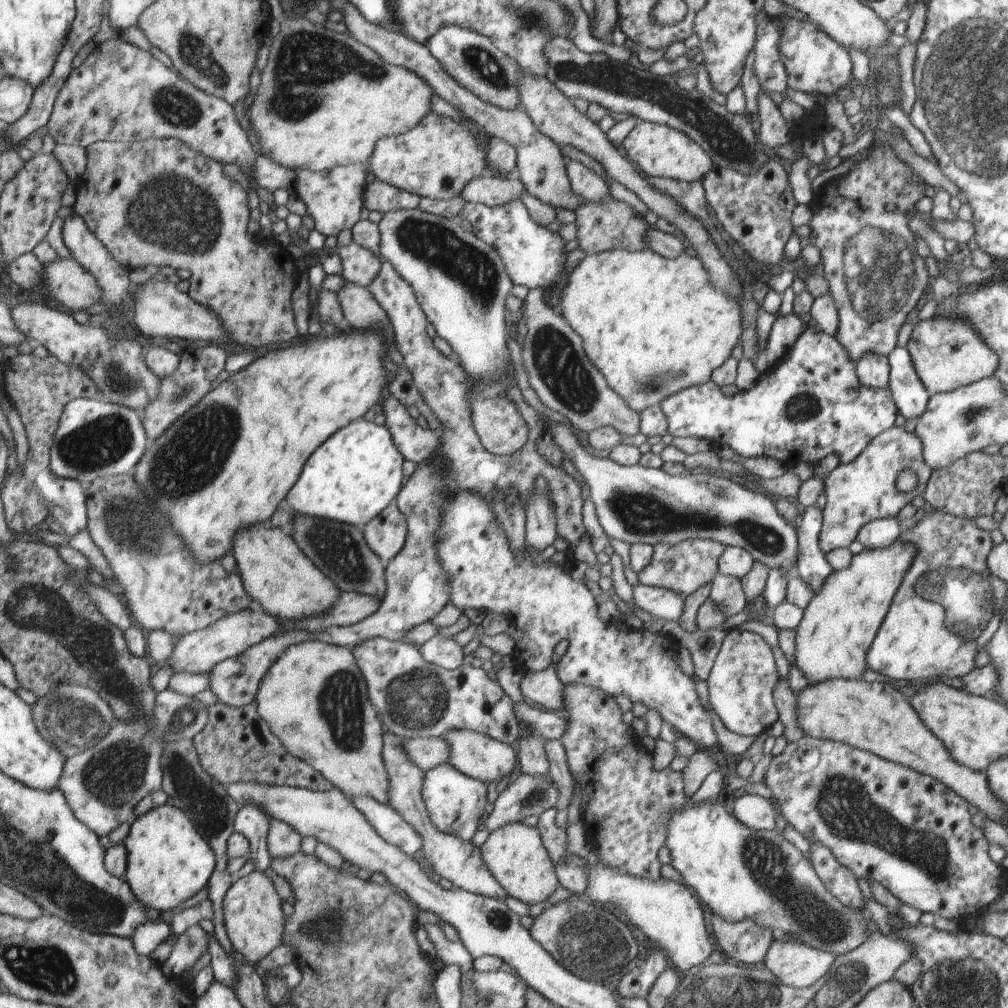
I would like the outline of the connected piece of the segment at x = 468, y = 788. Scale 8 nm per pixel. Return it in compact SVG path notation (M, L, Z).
M448 762L437 765L424 772L421 792L430 820L439 832L469 841L479 826L479 818L485 810L485 783L477 779L467 778L454 765Z

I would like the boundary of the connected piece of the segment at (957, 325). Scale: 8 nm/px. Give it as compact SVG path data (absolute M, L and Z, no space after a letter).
M951 315L917 320L906 347L914 358L915 372L918 372L919 380L929 394L952 391L991 377L999 368L998 356L984 338L965 319Z

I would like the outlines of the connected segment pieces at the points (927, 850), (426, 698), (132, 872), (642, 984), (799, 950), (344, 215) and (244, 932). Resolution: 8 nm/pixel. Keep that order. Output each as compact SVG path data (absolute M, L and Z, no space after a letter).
M805 735L796 743L787 743L779 755L771 757L762 781L769 788L772 798L777 801L776 806L781 810L787 825L791 825L809 843L819 843L829 848L834 854L834 859L851 871L855 878L865 878L867 882L878 882L899 902L917 908L921 913L931 912L940 922L947 921L948 923L958 922L962 924L964 916L953 916L953 914L975 914L975 917L978 917L979 912L983 908L987 908L1007 888L1007 878L1005 878L1007 874L1005 874L1003 867L995 864L988 855L989 842L985 839L983 831L981 829L977 830L977 827L969 822L969 812L967 812L965 801L958 793L954 793L950 788L947 788L947 785L939 783L938 780L931 778L929 775L883 760L882 757L875 756L875 753L862 751L839 741L816 739Z
M382 638L367 640L353 649L357 665L366 681L366 691L370 703L377 710L385 732L403 739L443 737L450 731L468 730L484 734L489 738L508 744L518 739L519 726L511 714L511 698L503 694L495 680L489 680L481 667L474 668L471 663L461 663L453 670L441 668L431 662L425 662L418 645L407 640L390 641Z
M171 804L158 806L132 819L124 845L128 850L126 880L150 911L180 906L207 887L216 867L216 854L183 809Z
M653 944L648 947L652 947L653 950L644 961L641 960L639 966L631 968L629 972L624 974L615 988L615 991L623 998L645 998L655 979L665 971L665 966L667 966L666 954L661 949L655 949Z
M795 939L770 942L762 958L765 967L788 987L808 987L832 965L834 955L798 943Z
M367 163L352 165L337 165L321 172L312 171L310 168L295 170L296 181L293 193L299 195L308 208L309 214L315 222L315 229L327 236L337 236L345 228L352 229L359 220L361 212L361 192L365 186L365 171Z
M253 870L240 879L235 879L224 900L224 921L235 953L248 964L255 965L269 956L277 946L284 943L286 924L281 896L264 873Z

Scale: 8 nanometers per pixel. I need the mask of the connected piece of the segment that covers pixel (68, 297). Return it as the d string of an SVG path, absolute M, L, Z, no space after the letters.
M57 258L46 268L46 287L54 298L73 311L89 310L102 302L104 288L98 278L75 259Z

